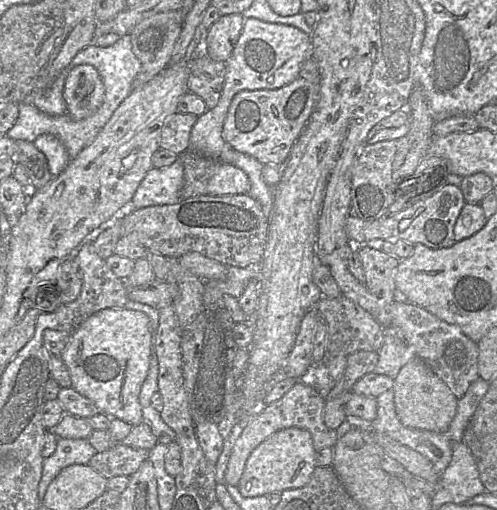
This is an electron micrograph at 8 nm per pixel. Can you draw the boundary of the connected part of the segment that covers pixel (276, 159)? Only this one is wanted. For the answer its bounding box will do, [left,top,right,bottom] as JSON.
[223,77,318,167]

